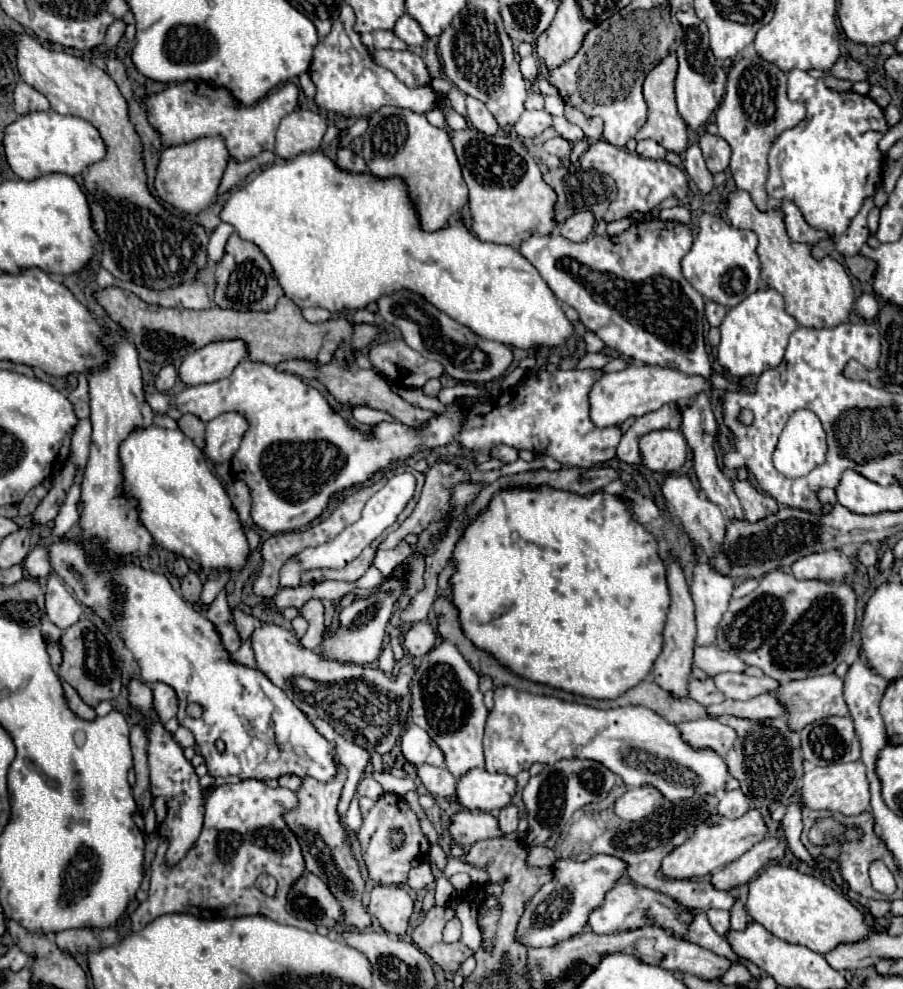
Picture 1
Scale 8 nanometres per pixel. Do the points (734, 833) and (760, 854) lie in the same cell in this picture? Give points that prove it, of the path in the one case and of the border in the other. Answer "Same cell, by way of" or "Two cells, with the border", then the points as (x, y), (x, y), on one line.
Two cells, with the border (709, 878), (715, 871), (735, 862), (742, 854), (748, 852), (750, 848), (753, 848), (770, 834)

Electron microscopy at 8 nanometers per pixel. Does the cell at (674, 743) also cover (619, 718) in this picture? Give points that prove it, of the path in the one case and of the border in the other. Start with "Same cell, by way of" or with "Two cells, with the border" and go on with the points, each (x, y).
Same cell, by way of (646, 734)

